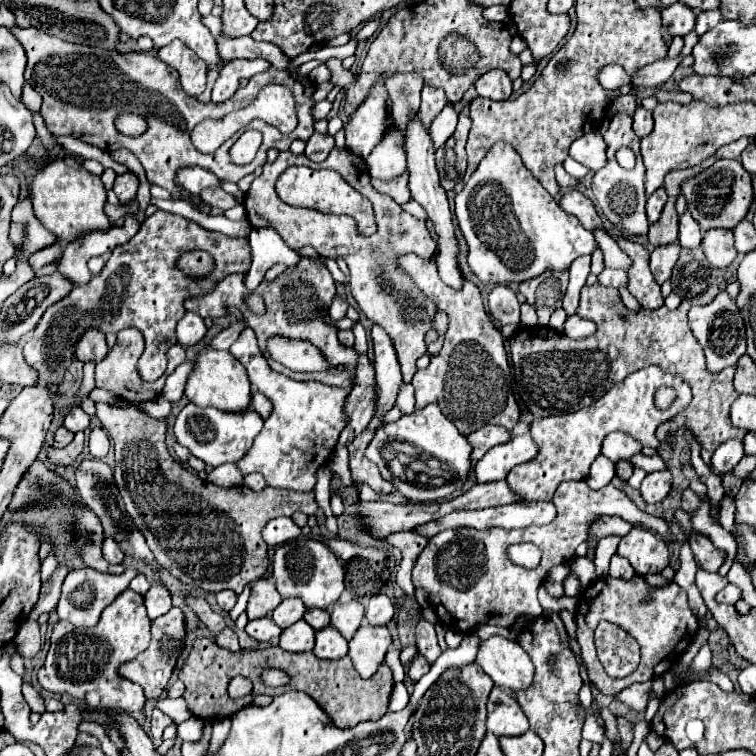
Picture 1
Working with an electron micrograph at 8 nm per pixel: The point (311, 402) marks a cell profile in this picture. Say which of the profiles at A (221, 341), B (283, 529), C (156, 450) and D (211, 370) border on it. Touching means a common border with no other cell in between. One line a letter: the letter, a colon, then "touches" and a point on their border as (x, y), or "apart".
A: touches (236, 338)
B: apart
C: touches (289, 489)
D: touches (244, 368)

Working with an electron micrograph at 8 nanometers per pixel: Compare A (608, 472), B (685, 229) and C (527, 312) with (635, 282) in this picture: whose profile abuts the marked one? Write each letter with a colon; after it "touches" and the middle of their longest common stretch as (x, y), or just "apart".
A: apart
B: apart
C: apart

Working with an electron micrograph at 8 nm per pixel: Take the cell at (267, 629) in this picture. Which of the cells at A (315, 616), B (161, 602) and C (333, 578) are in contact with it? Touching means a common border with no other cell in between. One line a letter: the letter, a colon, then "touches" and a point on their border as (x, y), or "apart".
A: apart
B: apart
C: apart

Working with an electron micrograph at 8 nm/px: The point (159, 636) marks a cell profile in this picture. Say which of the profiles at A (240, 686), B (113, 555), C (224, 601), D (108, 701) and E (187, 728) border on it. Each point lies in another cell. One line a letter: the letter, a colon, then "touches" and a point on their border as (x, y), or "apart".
A: apart
B: apart
C: apart
D: touches (132, 659)
E: apart

